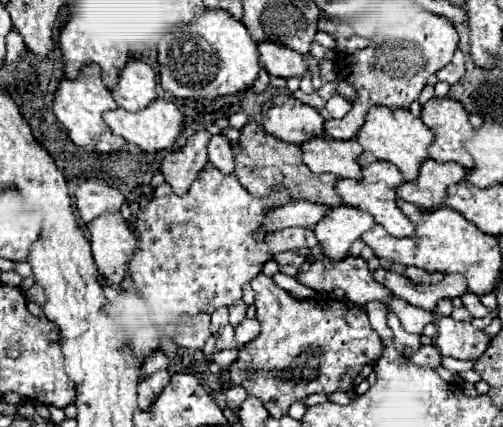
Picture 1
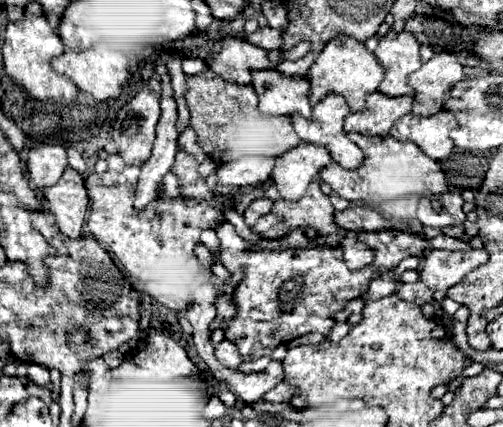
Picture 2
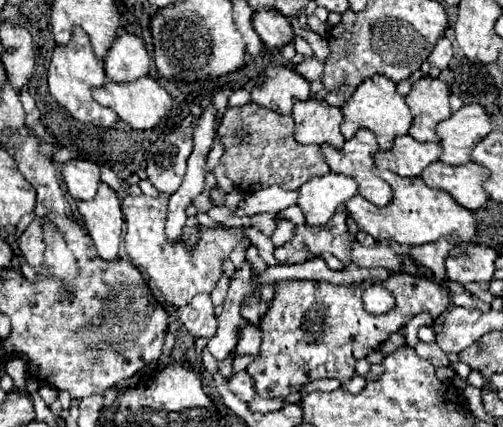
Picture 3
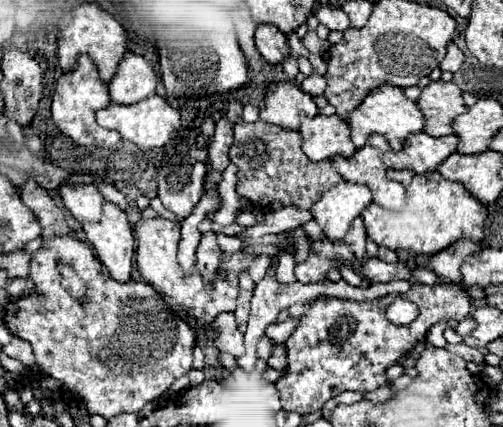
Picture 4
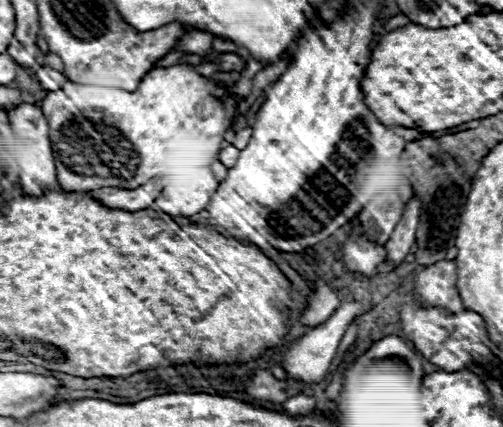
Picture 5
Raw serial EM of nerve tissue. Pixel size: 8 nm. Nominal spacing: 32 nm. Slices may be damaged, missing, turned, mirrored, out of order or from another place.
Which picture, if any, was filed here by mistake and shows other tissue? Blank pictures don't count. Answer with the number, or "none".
5

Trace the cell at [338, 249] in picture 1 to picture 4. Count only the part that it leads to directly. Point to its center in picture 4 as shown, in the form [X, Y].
[336, 211]

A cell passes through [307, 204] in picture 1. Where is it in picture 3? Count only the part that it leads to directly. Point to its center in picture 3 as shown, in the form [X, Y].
[274, 200]

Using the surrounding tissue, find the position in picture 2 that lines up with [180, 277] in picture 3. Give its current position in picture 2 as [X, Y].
[146, 254]

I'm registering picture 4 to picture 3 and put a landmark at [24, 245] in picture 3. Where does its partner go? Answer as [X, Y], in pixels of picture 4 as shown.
[34, 273]

